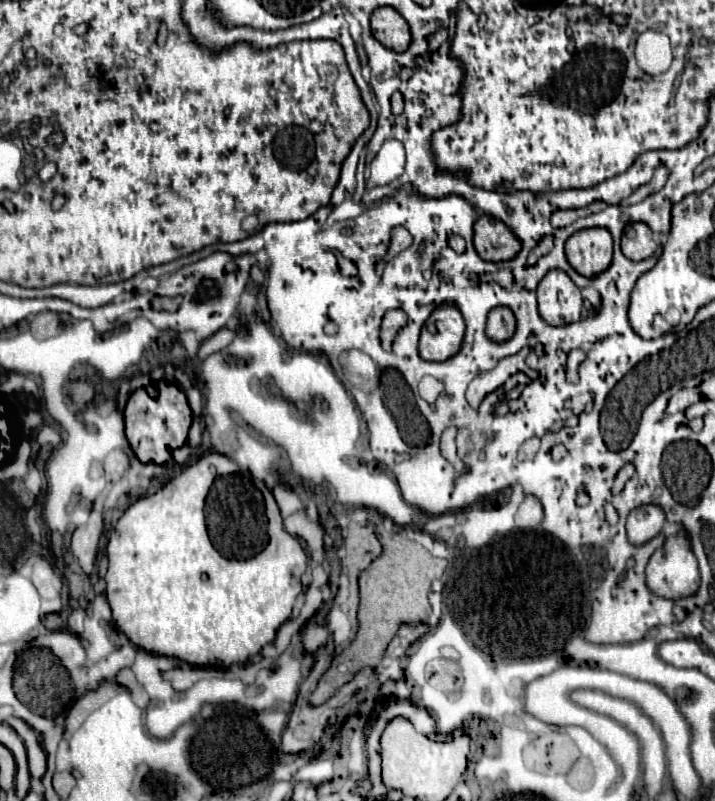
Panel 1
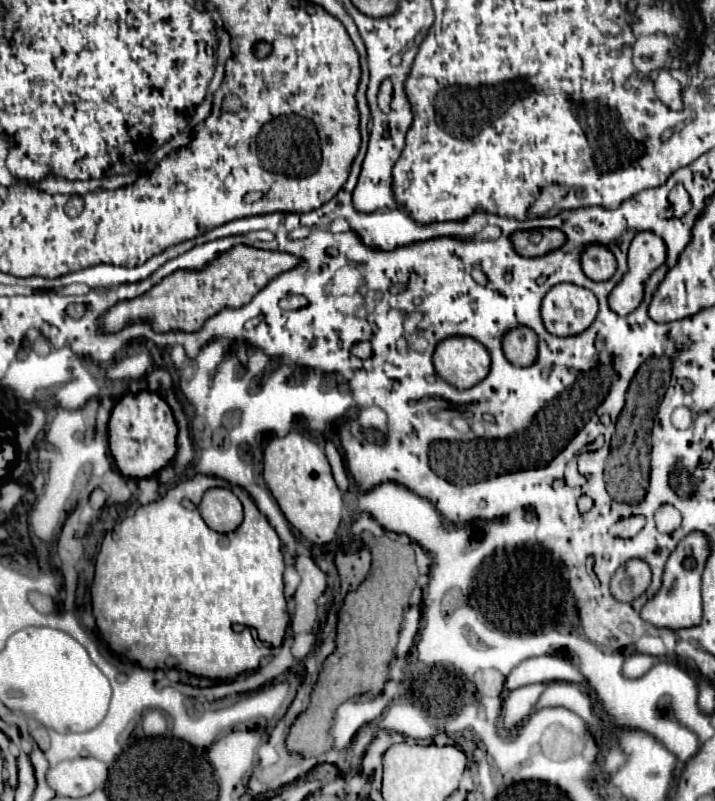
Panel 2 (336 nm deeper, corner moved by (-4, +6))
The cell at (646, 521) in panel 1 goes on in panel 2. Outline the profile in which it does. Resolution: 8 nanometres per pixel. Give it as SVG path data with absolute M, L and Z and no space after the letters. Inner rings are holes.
M629 560L611 580L611 594L619 602L639 598L651 584L651 570L643 560Z

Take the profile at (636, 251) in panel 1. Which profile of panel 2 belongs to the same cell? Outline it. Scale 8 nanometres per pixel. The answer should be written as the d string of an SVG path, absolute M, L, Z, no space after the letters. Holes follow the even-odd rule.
M639 232L629 246L629 270L621 278L621 282L609 294L609 306L619 316L633 312L643 298L645 280L665 264L667 250L661 236L653 232Z

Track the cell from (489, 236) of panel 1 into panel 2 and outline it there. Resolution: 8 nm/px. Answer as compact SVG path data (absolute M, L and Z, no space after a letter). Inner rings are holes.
M525 230L511 236L513 248L521 256L543 256L565 244L565 234L561 230Z

